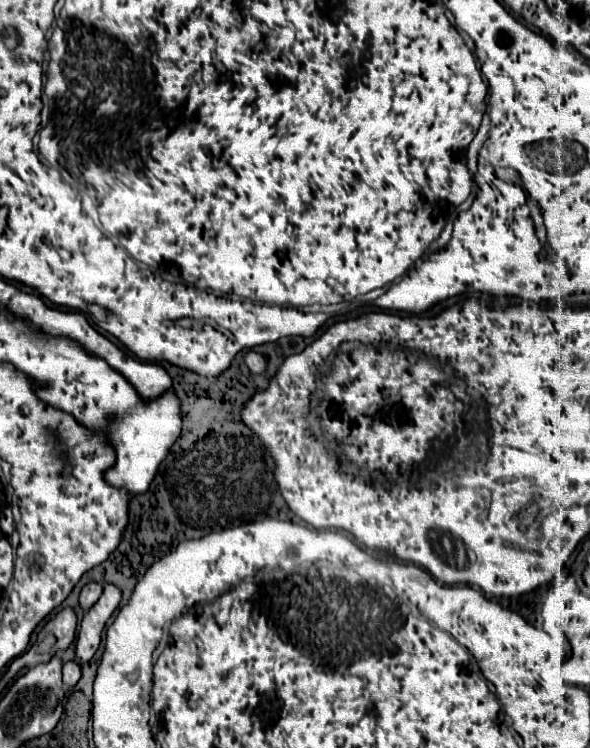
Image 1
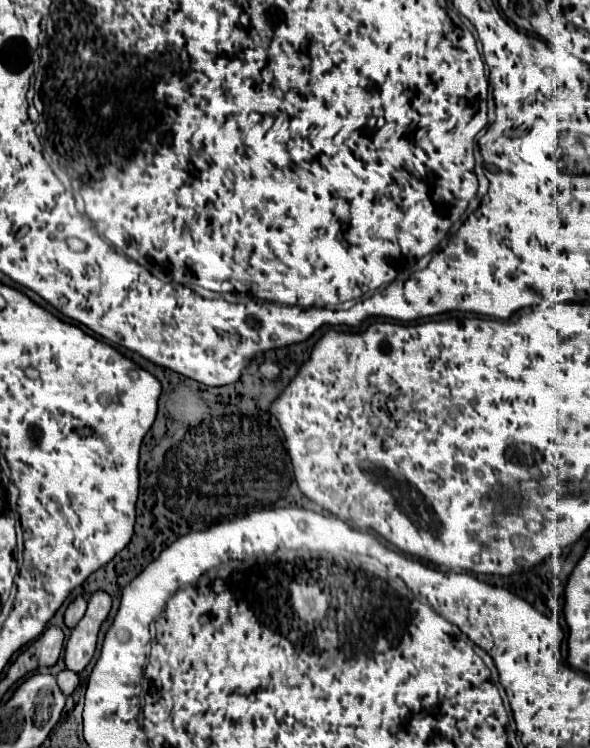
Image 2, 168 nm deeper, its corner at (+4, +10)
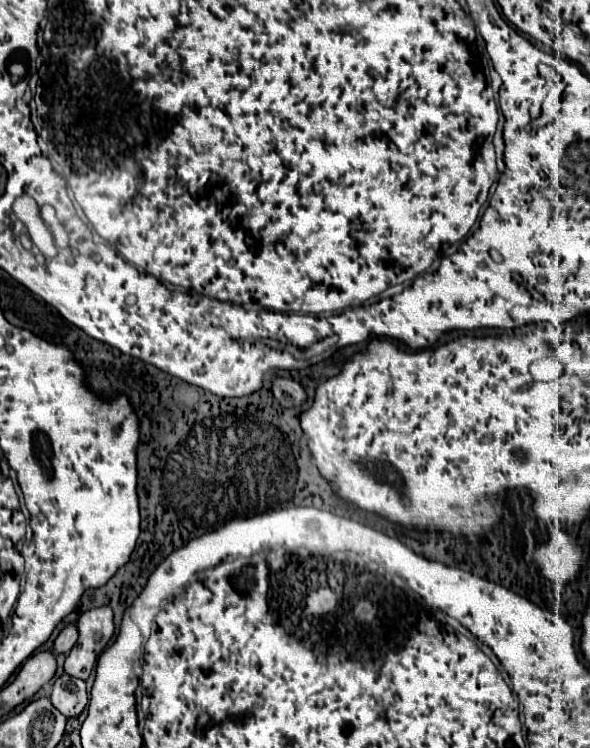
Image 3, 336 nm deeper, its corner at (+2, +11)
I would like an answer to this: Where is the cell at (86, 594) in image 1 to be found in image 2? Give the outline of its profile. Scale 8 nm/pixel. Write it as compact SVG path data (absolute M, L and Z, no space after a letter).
M76 596L66 608L66 616L64 616L66 626L76 626L76 622L84 616L84 612L86 612L86 598L84 596Z

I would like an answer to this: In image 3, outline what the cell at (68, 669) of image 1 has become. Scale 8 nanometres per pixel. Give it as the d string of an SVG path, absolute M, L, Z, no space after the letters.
M64 673L62 677L58 677L54 681L50 701L68 719L78 717L86 709L86 705L88 705L86 683L82 679L76 679L76 677L70 677L70 675Z

